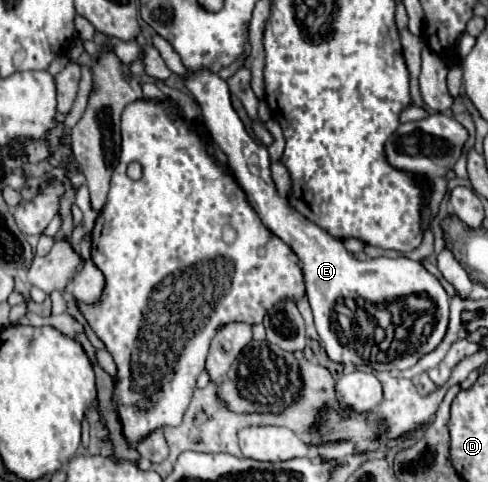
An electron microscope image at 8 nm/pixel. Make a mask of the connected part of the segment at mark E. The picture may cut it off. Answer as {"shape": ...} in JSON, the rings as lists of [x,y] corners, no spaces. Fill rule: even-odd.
{"shape":[[[197,71],[185,79],[185,85],[203,109],[203,123],[207,125],[211,139],[229,157],[229,167],[233,169],[233,175],[235,175],[239,187],[245,191],[247,201],[251,203],[251,207],[255,209],[255,213],[259,215],[263,225],[271,233],[275,233],[279,239],[283,239],[293,249],[293,253],[299,257],[299,261],[303,263],[307,299],[311,303],[311,309],[315,315],[315,327],[317,327],[317,333],[321,337],[321,343],[323,343],[327,355],[337,363],[353,363],[353,365],[367,363],[375,371],[391,371],[393,367],[395,369],[409,369],[423,355],[431,353],[443,341],[443,337],[447,333],[447,325],[449,325],[449,295],[443,289],[443,285],[439,283],[439,279],[435,275],[431,275],[419,261],[413,261],[409,257],[395,257],[395,259],[377,257],[377,259],[359,261],[343,247],[341,239],[331,237],[327,231],[323,231],[321,227],[317,227],[315,223],[305,219],[303,215],[297,215],[297,211],[293,211],[289,207],[287,199],[277,195],[277,189],[273,185],[271,171],[269,171],[271,161],[269,161],[267,147],[255,143],[255,139],[247,135],[241,119],[237,117],[237,113],[231,107],[227,83],[215,73]],[[409,295],[421,295],[423,313],[419,315],[419,319],[423,317],[423,331],[413,331],[411,333],[413,335],[411,347],[407,345],[407,351],[393,353],[395,357],[391,357],[389,361],[379,361],[377,355],[375,357],[361,355],[353,345],[343,345],[339,341],[337,333],[331,329],[331,313],[337,299],[341,299],[341,297],[343,299],[347,299],[347,297],[357,299],[359,297],[367,303],[383,303],[389,299],[399,299],[399,297],[409,297]]]}

